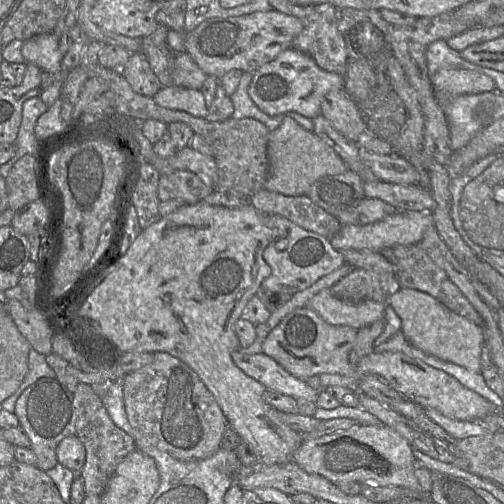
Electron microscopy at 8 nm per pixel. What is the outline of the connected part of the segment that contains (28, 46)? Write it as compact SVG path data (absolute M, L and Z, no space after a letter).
M50 32L23 41L21 51L25 63L33 63L42 71L51 74L60 74L64 55L59 49L59 39L57 35Z

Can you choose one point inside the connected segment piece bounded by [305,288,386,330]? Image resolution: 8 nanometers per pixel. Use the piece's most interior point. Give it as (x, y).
(333, 310)

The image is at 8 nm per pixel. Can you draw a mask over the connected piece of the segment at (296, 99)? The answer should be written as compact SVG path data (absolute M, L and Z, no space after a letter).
M289 47L253 72L248 93L258 108L269 116L294 111L313 119L321 114L323 96L344 88L344 83L345 76L321 69L311 56Z

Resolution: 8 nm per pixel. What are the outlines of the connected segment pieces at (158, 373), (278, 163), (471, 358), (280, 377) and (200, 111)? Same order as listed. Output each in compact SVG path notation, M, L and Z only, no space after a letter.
M154 352L152 363L122 380L123 400L134 430L135 450L154 447L179 461L209 458L220 449L228 421L212 393L183 361L165 352Z
M285 117L277 129L270 131L267 155L269 172L264 188L286 196L306 195L319 178L342 174L348 170L347 164L333 148L290 117Z
M401 288L388 300L402 322L402 332L416 348L441 360L465 367L472 372L480 372L481 353L485 345L482 325L476 325L467 318L448 309L426 292Z
M237 349L232 360L247 376L261 383L266 389L288 395L294 399L303 398L316 402L319 391L311 388L306 381L288 373L271 357L260 354L245 354Z
M169 85L162 87L153 98L164 108L184 111L199 118L208 115L205 98L199 89Z

